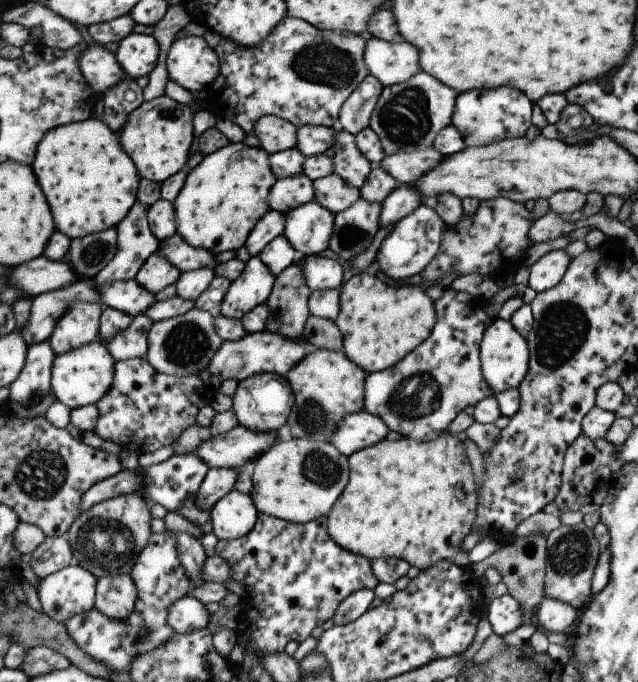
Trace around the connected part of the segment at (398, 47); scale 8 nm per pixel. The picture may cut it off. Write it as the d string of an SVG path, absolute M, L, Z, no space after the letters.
M374 37L365 40L363 64L365 64L368 75L373 76L381 86L406 82L413 74L420 72L419 62L417 62L417 50L411 44L402 40L386 42Z

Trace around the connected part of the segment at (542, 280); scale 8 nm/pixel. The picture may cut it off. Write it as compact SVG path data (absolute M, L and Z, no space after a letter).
M563 249L547 252L530 266L527 286L536 294L551 289L559 283L571 260Z

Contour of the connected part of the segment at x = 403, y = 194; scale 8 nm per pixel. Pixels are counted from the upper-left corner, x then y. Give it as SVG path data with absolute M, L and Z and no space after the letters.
M401 184L381 202L381 212L379 212L379 228L384 228L389 224L395 224L402 220L407 214L411 214L422 200L415 188Z

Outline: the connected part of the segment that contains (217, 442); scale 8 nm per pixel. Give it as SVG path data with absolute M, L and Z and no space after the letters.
M238 425L224 434L209 436L205 442L199 444L199 448L192 455L197 456L208 469L234 468L237 470L246 466L248 463L252 463L253 458L257 460L276 441L276 432L253 432L253 430L247 430L247 428Z

